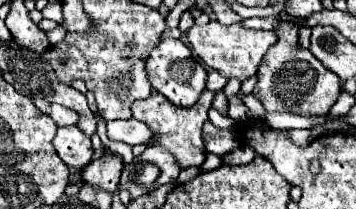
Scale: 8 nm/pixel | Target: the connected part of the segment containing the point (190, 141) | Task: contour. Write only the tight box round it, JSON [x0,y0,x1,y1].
[132,91,214,167]

